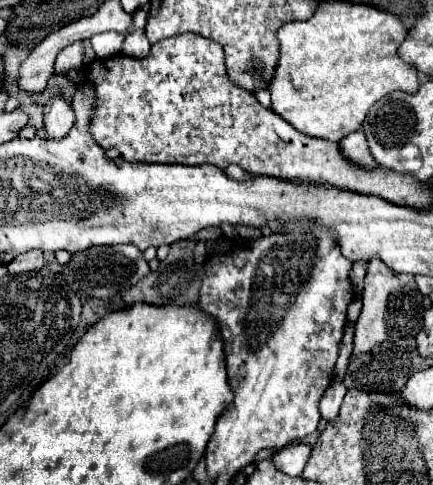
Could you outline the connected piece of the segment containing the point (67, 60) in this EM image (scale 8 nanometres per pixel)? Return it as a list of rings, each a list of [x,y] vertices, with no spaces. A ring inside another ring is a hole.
[[[74,41],[70,43],[70,47],[62,49],[56,57],[56,65],[54,65],[54,73],[64,75],[70,67],[78,69],[82,65],[82,57],[84,57],[84,41]]]

